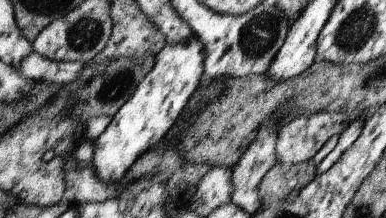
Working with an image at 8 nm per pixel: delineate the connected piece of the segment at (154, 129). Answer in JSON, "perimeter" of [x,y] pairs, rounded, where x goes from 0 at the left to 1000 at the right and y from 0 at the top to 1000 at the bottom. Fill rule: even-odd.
{"perimeter":[[[503,151],[474,197],[435,197],[402,252],[399,298],[355,390],[342,445],[301,514],[275,596],[238,651],[238,752],[264,830],[319,830],[358,725],[415,661],[521,394],[531,298],[534,229]]]}

